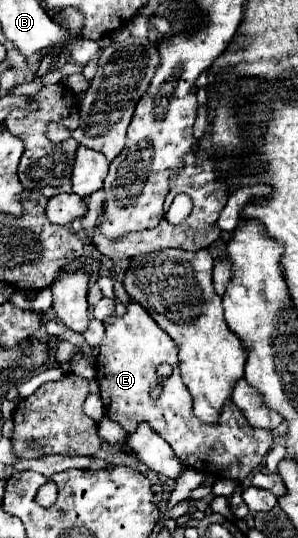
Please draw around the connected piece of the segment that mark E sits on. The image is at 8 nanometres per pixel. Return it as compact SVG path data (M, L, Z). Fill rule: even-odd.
M129 301L123 317L109 317L105 321L105 337L97 355L97 383L101 387L101 399L105 413L125 431L133 431L137 423L147 421L175 451L177 459L191 469L197 469L215 479L245 479L255 467L261 465L263 455L273 445L273 435L267 429L249 429L245 417L235 405L225 407L217 425L201 425L191 411L191 395L179 377L177 345L161 331L161 327L149 317L149 313L137 303ZM169 363L173 367L171 377L159 377L157 367ZM163 383L159 399L149 397L149 387Z

